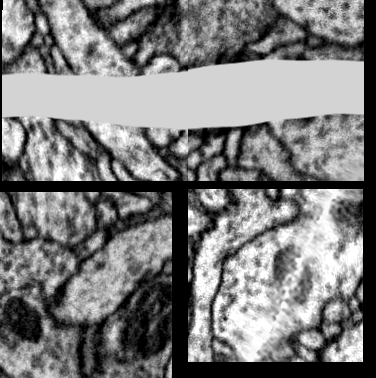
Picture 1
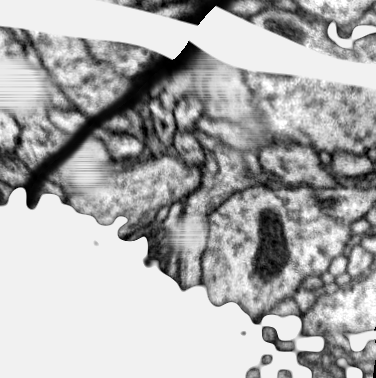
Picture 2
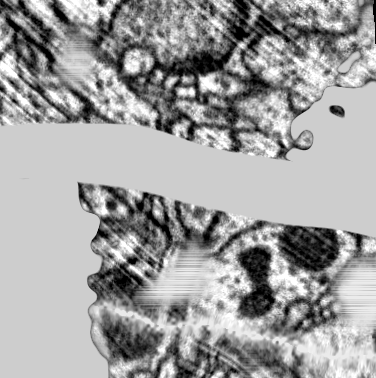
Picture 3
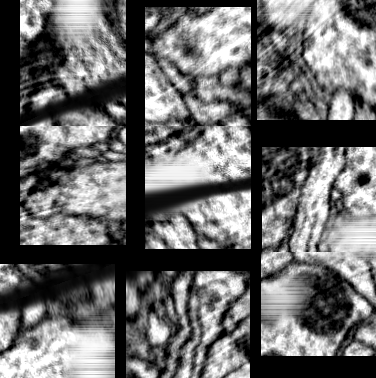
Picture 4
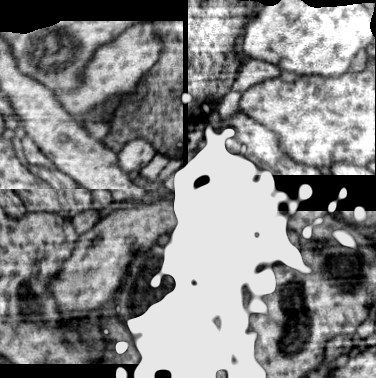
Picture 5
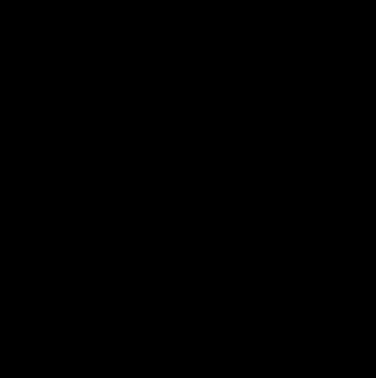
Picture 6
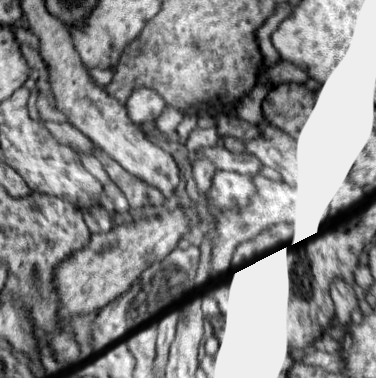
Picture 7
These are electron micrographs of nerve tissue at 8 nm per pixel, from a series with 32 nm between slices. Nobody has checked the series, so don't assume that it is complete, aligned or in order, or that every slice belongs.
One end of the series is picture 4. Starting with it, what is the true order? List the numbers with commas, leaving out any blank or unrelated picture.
4, 3, 7, 5, 1, 2

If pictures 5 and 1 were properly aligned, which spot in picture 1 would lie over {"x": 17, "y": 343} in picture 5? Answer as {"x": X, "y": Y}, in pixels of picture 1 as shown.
{"x": 6, "y": 348}

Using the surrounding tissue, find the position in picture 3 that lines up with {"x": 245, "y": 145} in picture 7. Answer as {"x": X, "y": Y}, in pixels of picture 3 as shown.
{"x": 224, "y": 99}

